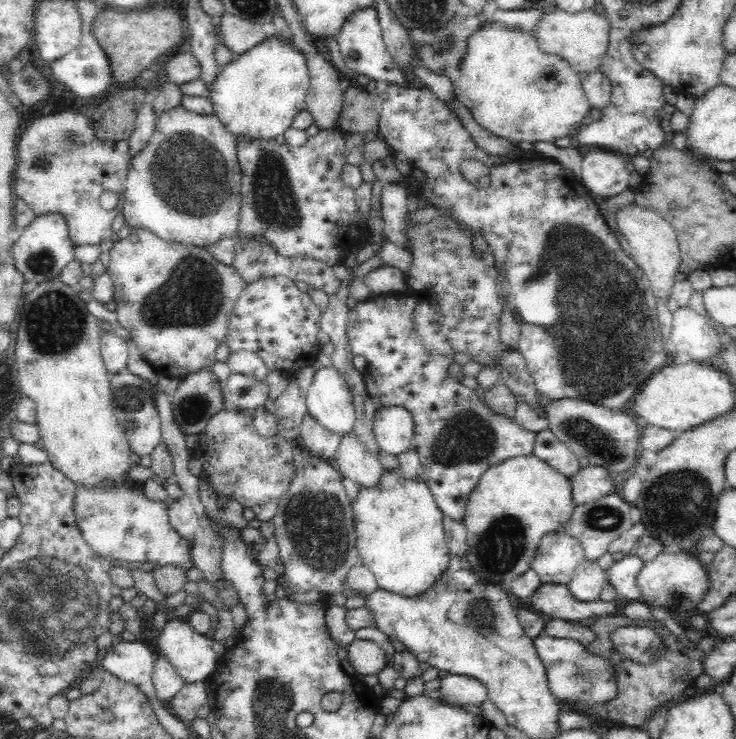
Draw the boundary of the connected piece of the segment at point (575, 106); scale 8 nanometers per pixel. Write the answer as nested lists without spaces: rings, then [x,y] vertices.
[[[488,22],[480,26],[468,38],[466,56],[460,60],[460,76],[452,81],[456,98],[465,104],[482,128],[512,142],[555,142],[569,136],[591,110],[581,76],[563,58],[546,54],[538,48],[533,32],[510,30],[499,22]]]

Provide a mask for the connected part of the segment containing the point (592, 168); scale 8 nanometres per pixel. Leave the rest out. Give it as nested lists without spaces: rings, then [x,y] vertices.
[[[594,150],[582,158],[582,184],[595,197],[611,197],[630,188],[630,173],[620,153]]]

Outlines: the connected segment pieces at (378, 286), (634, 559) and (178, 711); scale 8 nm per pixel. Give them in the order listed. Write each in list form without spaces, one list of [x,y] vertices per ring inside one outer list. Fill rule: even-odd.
[[[388,265],[367,272],[362,280],[369,288],[371,296],[403,294],[407,286],[405,274],[397,267]]]
[[[620,555],[614,558],[606,573],[606,580],[616,589],[618,600],[623,602],[640,600],[640,588],[636,576],[642,570],[645,560],[638,555]]]
[[[206,682],[185,684],[182,690],[166,702],[169,711],[182,722],[191,722],[196,718],[196,711],[205,703],[209,703]]]

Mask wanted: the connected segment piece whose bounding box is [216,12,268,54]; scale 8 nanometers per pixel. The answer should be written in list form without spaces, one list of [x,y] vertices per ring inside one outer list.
[[[224,13],[217,20],[218,32],[224,36],[224,45],[232,53],[244,54],[254,44],[260,44],[268,36],[258,23],[247,21],[237,16]]]

